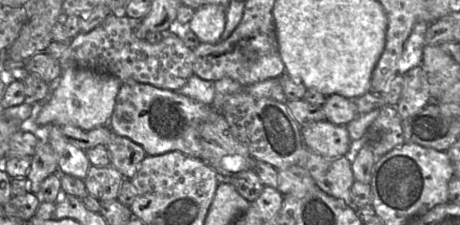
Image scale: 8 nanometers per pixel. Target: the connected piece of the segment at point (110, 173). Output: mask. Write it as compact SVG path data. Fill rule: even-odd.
M111 164L107 166L90 165L83 179L88 194L99 201L117 199L120 186L125 178Z

